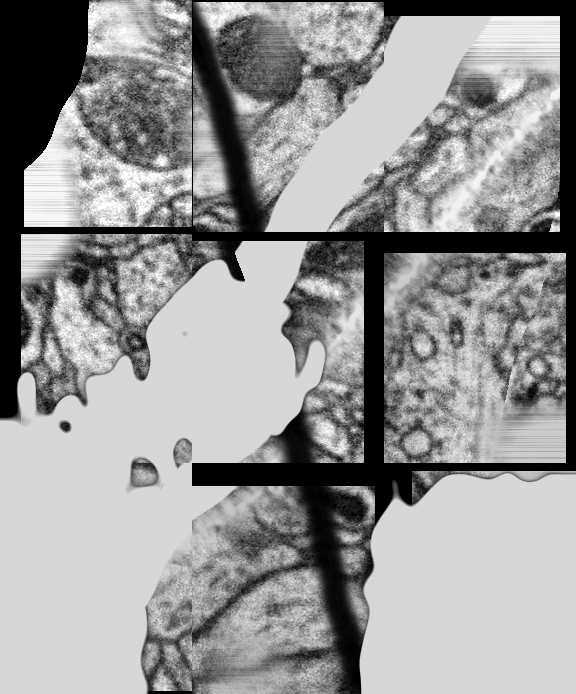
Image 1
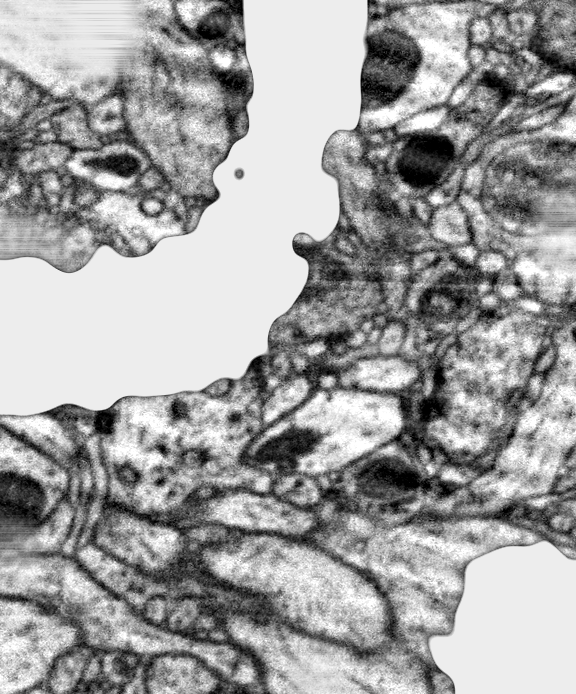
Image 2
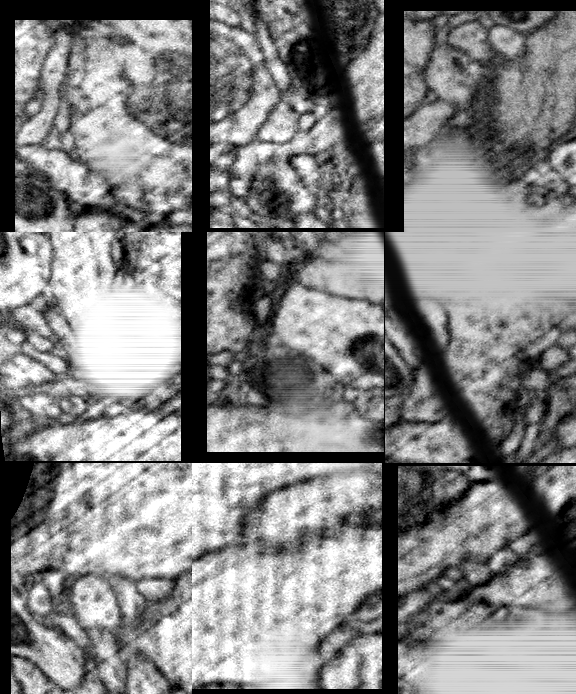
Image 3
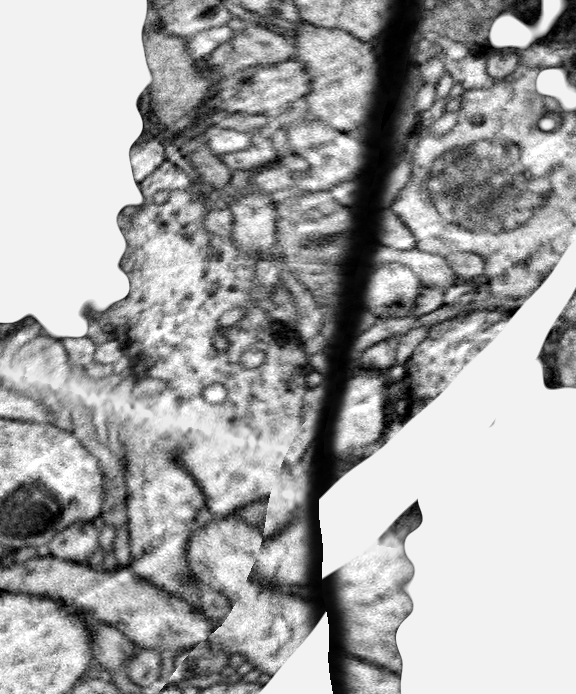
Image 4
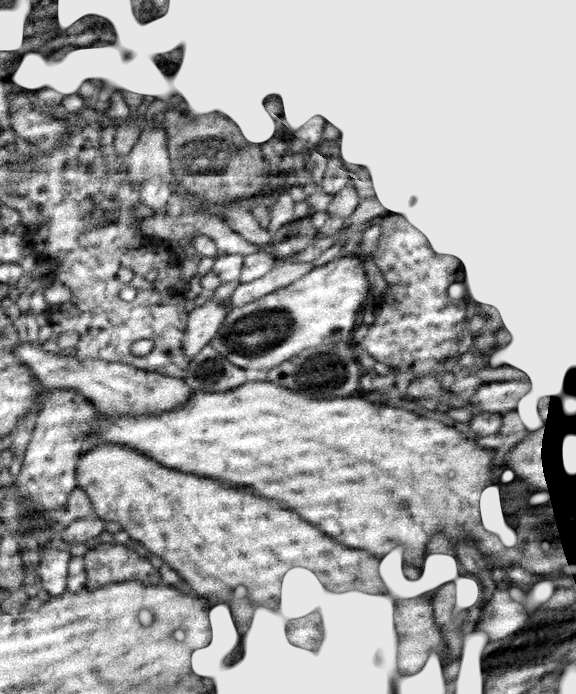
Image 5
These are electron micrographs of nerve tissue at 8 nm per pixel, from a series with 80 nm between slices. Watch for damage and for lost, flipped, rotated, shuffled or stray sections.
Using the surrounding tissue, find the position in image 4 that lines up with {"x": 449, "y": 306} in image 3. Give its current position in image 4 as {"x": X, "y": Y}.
{"x": 217, "y": 311}

